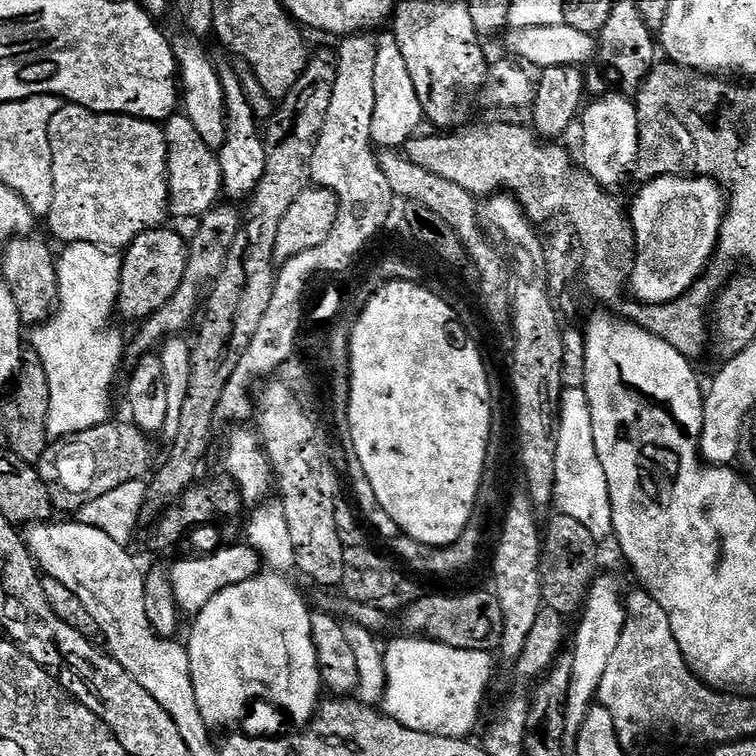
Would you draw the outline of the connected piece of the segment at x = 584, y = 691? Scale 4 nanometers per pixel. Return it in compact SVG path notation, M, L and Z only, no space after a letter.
M604 574L594 579L594 583L588 591L581 615L583 618L576 632L574 649L572 649L574 672L571 674L570 690L567 691L566 732L563 734L565 751L570 752L575 749L576 740L584 728L588 713L592 710L595 698L599 693L606 667L609 666L624 633L627 607L622 597L623 592L624 589L622 590L616 577L604 576Z

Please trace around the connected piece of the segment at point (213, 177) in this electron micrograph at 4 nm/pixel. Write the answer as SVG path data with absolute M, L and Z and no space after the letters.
M174 114L165 123L164 129L168 142L169 207L171 213L180 218L199 219L219 203L221 199L219 196L222 196L224 192L224 175L222 174L219 155L215 149L209 146L208 141L188 116Z

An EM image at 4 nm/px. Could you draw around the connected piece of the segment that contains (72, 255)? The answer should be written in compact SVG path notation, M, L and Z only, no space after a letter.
M78 242L77 244L69 244L63 249L64 253L59 253L56 261L56 273L58 274L58 286L60 287L60 303L52 317L47 323L39 325L35 329L36 332L30 340L31 347L36 348L38 355L42 358L42 365L46 368L48 381L50 382L50 408L48 420L49 437L71 438L77 436L82 430L90 430L99 424L109 423L112 412L112 387L116 384L116 375L120 372L120 363L126 360L126 340L120 337L120 332L116 328L112 328L112 312L117 311L118 301L120 299L120 279L126 275L126 264L123 259L120 260L115 251L102 248L98 244L87 244L86 242Z

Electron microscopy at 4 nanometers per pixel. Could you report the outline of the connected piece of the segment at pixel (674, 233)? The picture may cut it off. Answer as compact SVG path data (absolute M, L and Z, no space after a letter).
M683 174L676 176L658 177L648 183L645 183L640 189L641 192L637 194L632 200L632 210L630 209L630 228L636 235L636 265L633 268L633 274L630 281L630 292L632 292L637 301L642 304L673 304L679 296L684 296L691 288L694 287L695 282L717 255L717 244L719 242L719 230L723 226L723 220L726 209L726 192L716 185L715 179L709 178L703 174Z

